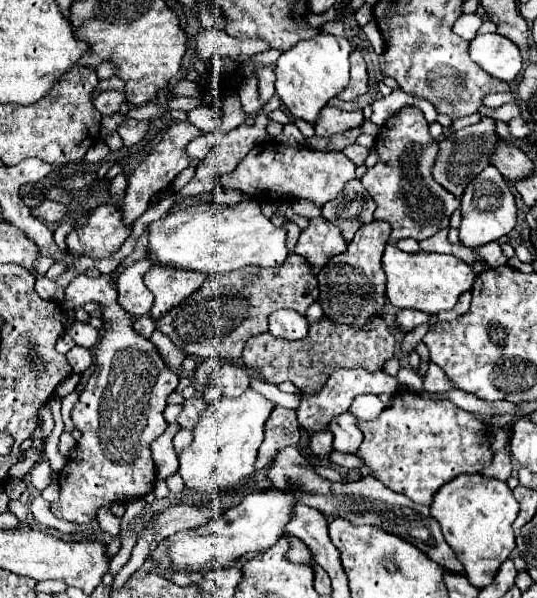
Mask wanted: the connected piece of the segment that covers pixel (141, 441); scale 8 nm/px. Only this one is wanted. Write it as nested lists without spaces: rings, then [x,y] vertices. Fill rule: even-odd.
[[[79,274],[69,282],[61,302],[63,308],[75,310],[87,302],[101,304],[109,328],[103,332],[103,340],[95,350],[95,370],[71,410],[71,420],[81,432],[81,438],[71,450],[69,462],[59,472],[61,496],[51,504],[51,512],[57,518],[75,524],[93,520],[101,506],[113,502],[129,504],[153,492],[157,474],[151,458],[151,442],[167,428],[163,418],[167,396],[179,384],[177,374],[163,364],[157,348],[133,332],[131,316],[117,304],[117,292],[109,282],[109,274],[101,274],[99,278]]]

